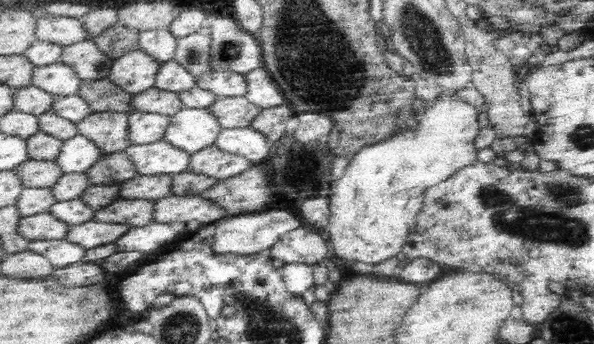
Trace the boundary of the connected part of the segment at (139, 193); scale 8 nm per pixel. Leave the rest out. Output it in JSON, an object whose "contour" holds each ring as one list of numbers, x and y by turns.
{"contour":[[171,174,136,175,122,183,120,197,157,201,174,195,172,182,174,182,174,175]]}

